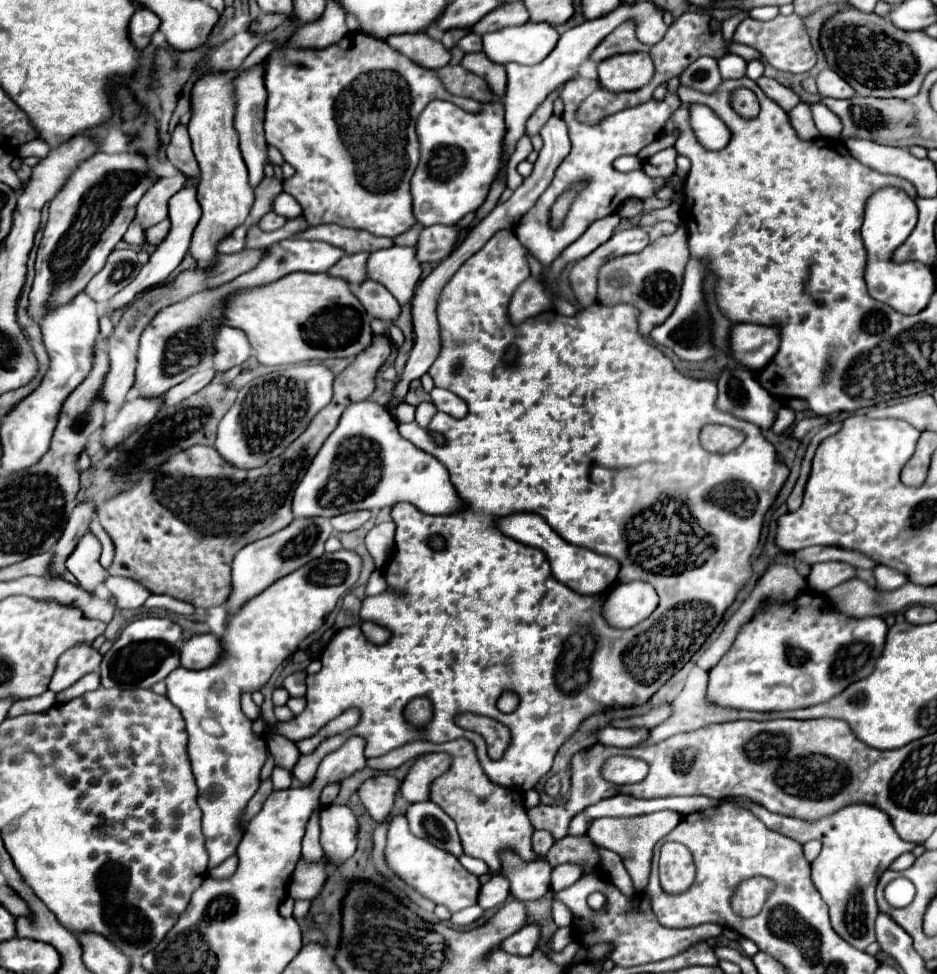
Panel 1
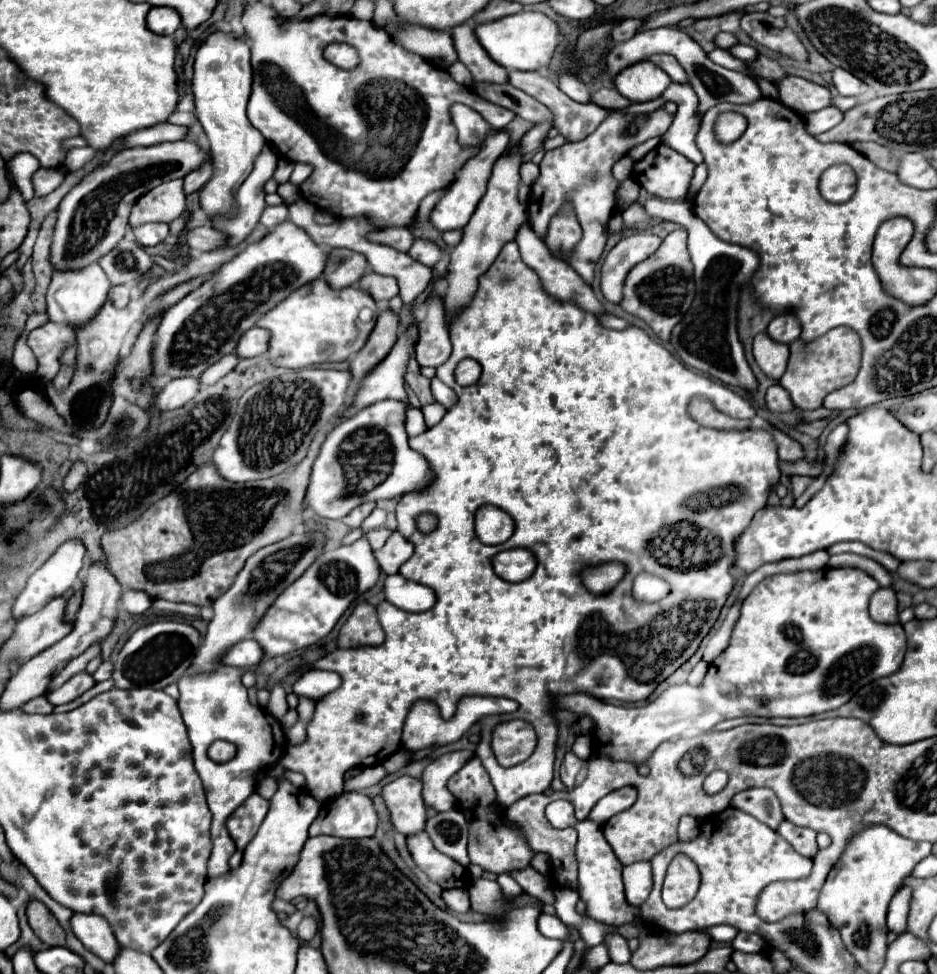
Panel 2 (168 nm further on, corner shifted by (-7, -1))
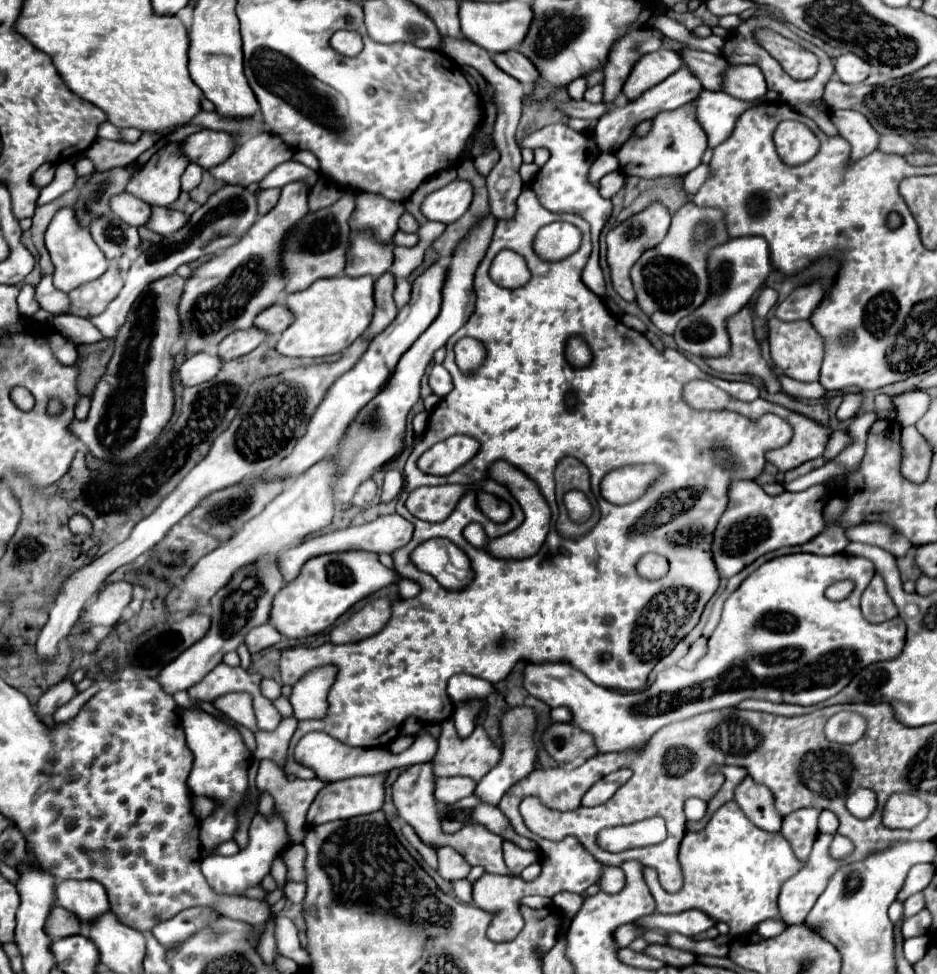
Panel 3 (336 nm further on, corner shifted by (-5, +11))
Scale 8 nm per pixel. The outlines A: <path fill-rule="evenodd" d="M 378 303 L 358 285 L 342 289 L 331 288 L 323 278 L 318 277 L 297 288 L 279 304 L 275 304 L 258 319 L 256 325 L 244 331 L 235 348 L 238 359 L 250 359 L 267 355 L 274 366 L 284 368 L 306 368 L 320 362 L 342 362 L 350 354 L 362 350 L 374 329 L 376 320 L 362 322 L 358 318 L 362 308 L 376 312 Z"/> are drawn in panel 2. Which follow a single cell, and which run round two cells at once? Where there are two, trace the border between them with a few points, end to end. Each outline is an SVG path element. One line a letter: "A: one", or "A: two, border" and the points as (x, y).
A: two, border (255, 325), (263, 327), (268, 333), (267, 354)

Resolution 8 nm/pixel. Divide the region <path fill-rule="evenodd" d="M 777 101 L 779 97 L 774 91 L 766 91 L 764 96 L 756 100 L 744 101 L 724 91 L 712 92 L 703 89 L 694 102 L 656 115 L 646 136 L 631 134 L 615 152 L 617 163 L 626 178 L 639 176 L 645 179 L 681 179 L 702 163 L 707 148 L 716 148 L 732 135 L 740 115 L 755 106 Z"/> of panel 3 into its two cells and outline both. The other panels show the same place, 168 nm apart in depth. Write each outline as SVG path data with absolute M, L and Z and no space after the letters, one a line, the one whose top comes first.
M703 89L694 101L696 120L698 120L700 126L704 129L705 134L708 135L708 147L713 149L723 144L732 135L732 131L734 131L736 121L739 120L740 115L743 115L744 112L755 106L777 101L779 101L779 97L777 97L774 91L766 91L764 96L756 100L744 101L730 96L730 94L724 91L712 92Z
M688 102L681 108L660 112L651 121L650 132L646 136L631 134L615 152L617 163L625 177L639 176L645 179L671 177L681 179L702 163L708 147L708 135L700 126L695 115L695 103Z

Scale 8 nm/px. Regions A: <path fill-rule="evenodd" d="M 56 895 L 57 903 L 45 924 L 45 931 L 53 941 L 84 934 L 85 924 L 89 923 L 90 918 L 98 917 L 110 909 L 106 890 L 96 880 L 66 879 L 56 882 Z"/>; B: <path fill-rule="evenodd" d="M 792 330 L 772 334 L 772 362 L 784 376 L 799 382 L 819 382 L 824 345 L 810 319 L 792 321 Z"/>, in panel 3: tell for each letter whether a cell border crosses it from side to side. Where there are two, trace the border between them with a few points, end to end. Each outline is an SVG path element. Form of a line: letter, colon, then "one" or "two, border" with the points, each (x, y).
A: two, border (56, 904), (71, 911), (84, 924)
B: one

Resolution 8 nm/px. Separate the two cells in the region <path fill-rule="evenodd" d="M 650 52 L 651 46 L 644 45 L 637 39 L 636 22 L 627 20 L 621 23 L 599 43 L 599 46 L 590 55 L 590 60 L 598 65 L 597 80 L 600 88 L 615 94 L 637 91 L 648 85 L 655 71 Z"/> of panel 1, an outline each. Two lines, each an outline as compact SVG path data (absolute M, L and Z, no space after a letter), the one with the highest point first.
M627 20L617 26L610 35L607 35L599 43L599 46L590 55L590 60L598 63L614 55L638 52L650 54L651 46L640 43L636 34L636 22Z
M619 54L597 63L600 88L611 93L637 91L651 81L655 71L650 54Z

